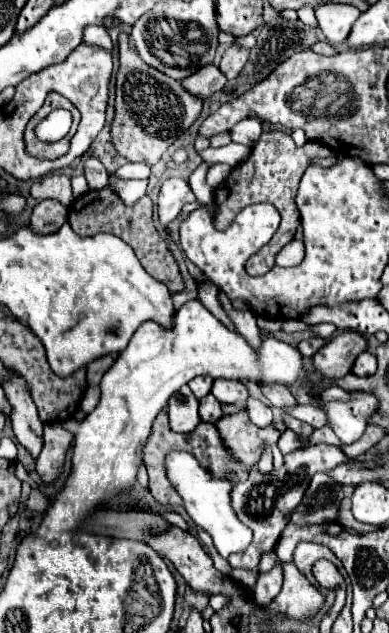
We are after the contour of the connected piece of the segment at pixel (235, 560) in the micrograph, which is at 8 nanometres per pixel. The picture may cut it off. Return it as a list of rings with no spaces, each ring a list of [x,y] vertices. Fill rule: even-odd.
[[[320,444],[320,446],[306,446],[300,450],[294,450],[290,454],[284,456],[284,466],[282,468],[274,468],[268,474],[262,474],[256,466],[252,466],[248,470],[248,478],[244,482],[238,482],[232,488],[232,508],[238,516],[238,520],[242,520],[252,532],[252,544],[244,550],[244,552],[236,552],[228,558],[232,568],[246,568],[246,570],[258,570],[258,562],[260,556],[264,552],[274,550],[282,530],[288,524],[288,518],[296,512],[298,504],[304,498],[304,490],[310,484],[310,478],[314,472],[326,472],[334,466],[338,466],[340,462],[344,462],[346,456],[340,452],[338,446],[328,446],[328,444]]]

